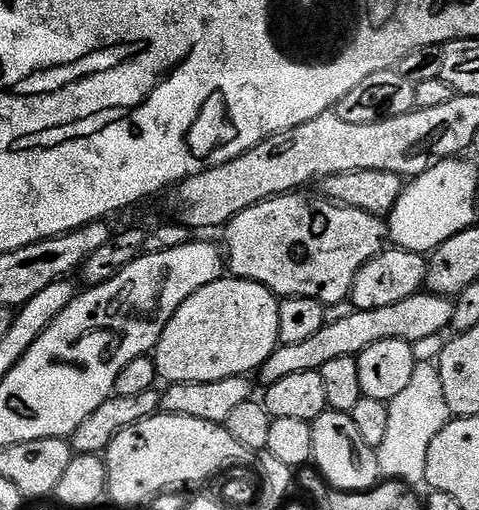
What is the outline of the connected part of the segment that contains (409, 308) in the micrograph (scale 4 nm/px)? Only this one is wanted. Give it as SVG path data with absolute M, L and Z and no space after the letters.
M422 292L407 296L407 300L399 300L399 304L387 304L387 308L371 308L370 310L353 310L342 318L326 321L315 336L303 340L303 344L278 345L277 349L261 366L259 377L262 387L268 388L283 376L291 376L294 372L311 372L321 370L323 364L331 360L339 360L339 356L356 358L371 344L379 344L379 340L403 340L420 344L436 334L448 331L453 325L453 302L442 294Z

